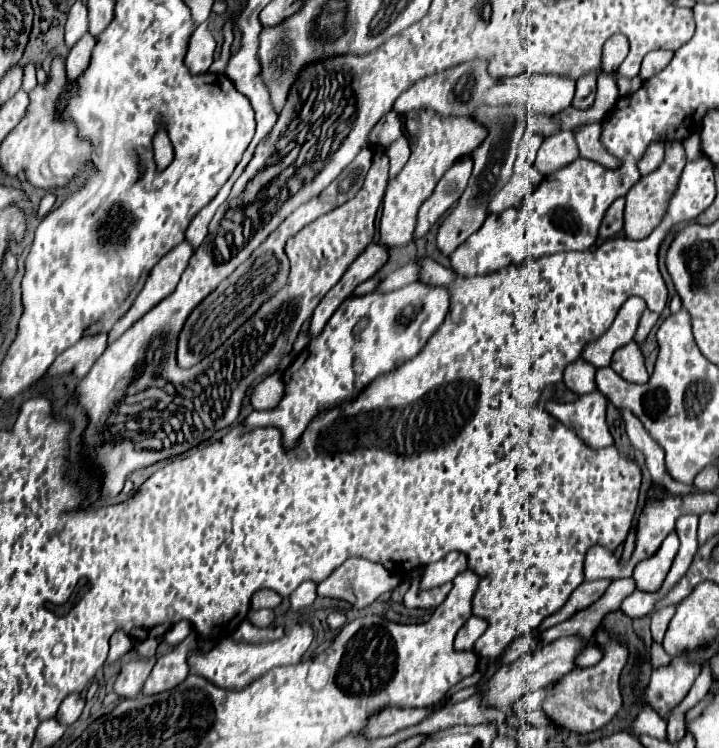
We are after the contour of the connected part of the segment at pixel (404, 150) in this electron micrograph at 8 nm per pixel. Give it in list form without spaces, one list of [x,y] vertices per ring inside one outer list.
[[[400,136],[398,140],[394,140],[394,142],[386,148],[386,156],[390,158],[390,178],[394,178],[394,176],[402,170],[404,162],[406,162],[408,156],[410,156],[410,148],[408,148],[406,136]]]

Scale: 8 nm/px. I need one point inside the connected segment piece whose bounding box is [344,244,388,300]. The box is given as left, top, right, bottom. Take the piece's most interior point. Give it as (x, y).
(375, 256)

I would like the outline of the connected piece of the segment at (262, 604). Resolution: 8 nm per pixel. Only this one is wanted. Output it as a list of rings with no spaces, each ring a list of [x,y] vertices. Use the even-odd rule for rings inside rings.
[[[258,590],[252,598],[252,610],[260,610],[260,608],[276,608],[280,604],[280,596],[274,594],[272,590]]]

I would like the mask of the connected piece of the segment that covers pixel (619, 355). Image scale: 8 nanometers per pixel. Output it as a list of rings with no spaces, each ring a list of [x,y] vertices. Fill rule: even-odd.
[[[632,341],[622,350],[616,350],[612,356],[612,368],[618,376],[632,384],[646,384],[648,372],[646,372],[644,356],[640,347]]]

